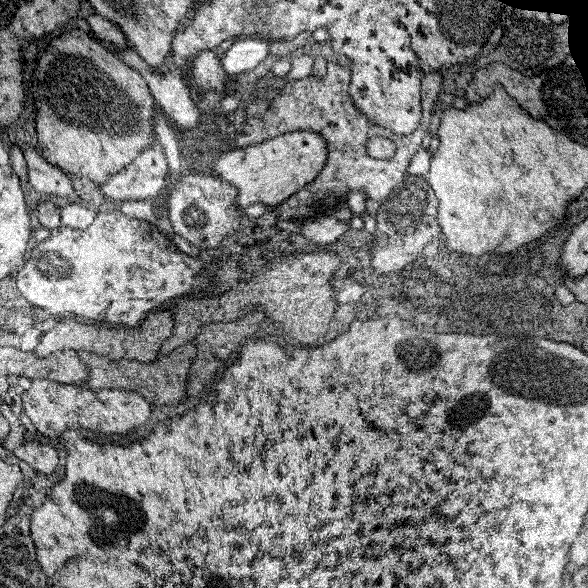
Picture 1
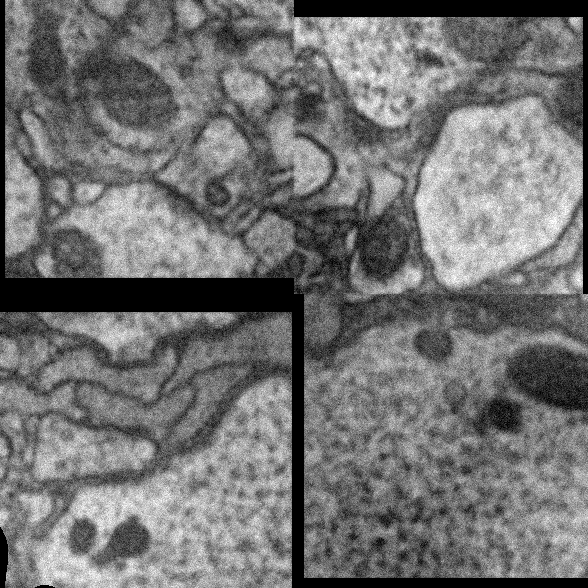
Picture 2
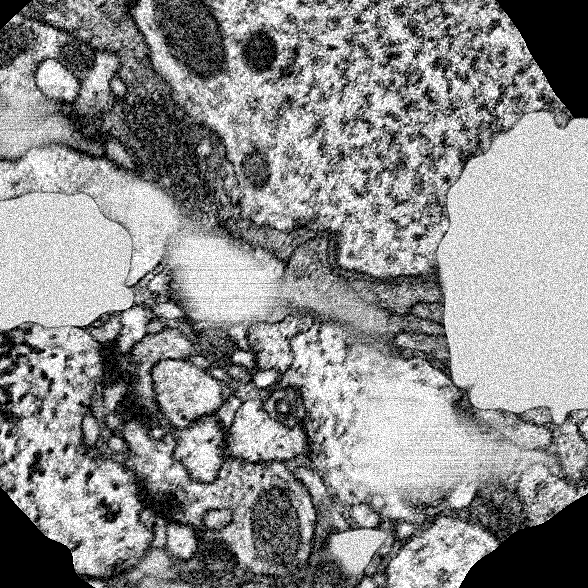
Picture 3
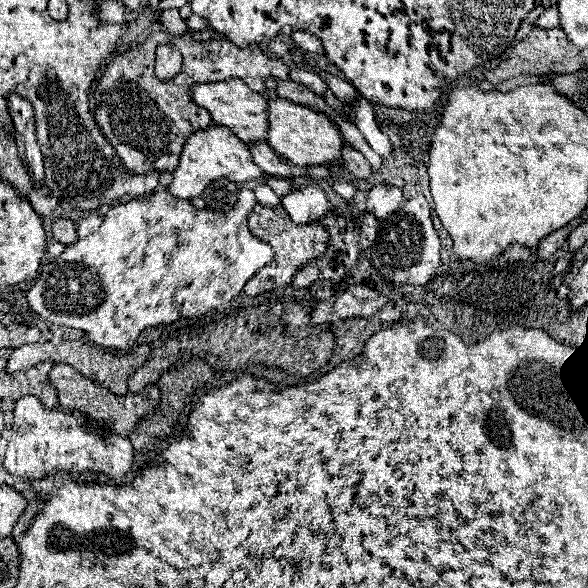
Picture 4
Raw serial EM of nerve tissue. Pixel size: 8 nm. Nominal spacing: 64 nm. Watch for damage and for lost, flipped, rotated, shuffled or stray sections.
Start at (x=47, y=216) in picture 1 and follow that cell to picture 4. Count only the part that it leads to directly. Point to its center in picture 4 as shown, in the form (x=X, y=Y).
(x=65, y=231)

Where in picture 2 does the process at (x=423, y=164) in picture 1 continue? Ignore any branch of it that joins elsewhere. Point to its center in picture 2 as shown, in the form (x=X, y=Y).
(x=384, y=186)

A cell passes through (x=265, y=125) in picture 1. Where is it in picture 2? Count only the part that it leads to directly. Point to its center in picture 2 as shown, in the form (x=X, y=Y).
(x=356, y=145)

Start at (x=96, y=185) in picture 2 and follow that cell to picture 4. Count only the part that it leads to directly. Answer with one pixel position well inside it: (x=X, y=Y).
(x=88, y=226)

